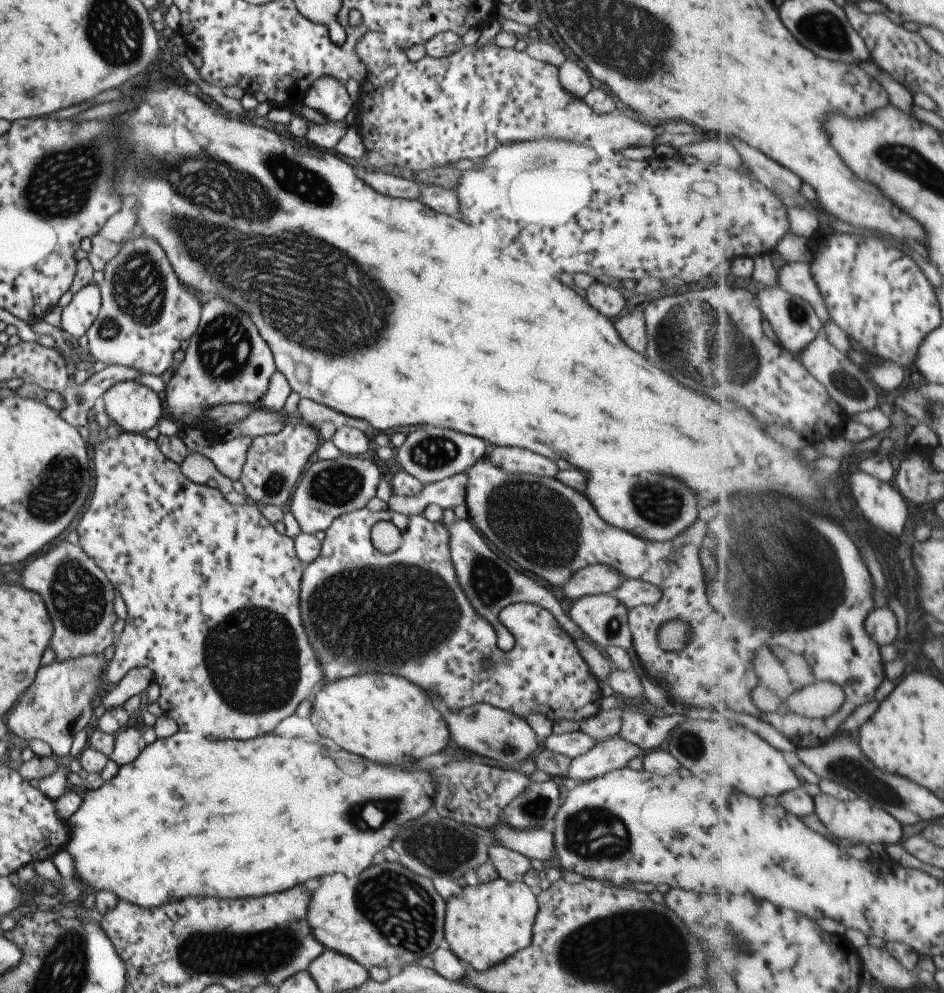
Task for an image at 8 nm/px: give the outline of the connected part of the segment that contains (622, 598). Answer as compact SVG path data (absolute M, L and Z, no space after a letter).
M625 579L612 593L627 609L639 605L654 605L660 597L660 588L637 579Z

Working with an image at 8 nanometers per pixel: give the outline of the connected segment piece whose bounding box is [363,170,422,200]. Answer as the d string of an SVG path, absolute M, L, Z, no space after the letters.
M370 171L363 176L363 182L371 186L375 192L385 194L385 196L395 196L395 198L411 198L415 200L420 195L421 183L393 176L382 174L379 171Z

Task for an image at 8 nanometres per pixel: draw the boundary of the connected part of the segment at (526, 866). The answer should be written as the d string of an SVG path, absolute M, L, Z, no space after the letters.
M489 844L486 855L498 877L510 883L521 882L523 875L531 868L526 856L499 845Z

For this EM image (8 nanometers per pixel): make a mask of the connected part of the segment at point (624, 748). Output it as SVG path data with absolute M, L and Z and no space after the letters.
M619 734L595 743L585 754L570 760L566 774L557 782L561 787L583 783L606 772L625 767L632 758L643 756L640 748Z

